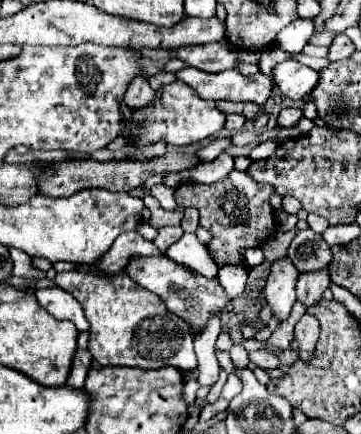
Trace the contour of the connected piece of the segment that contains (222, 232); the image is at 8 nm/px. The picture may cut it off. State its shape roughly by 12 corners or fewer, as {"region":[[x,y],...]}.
{"region":[[232,171],[214,185],[182,183],[218,265],[276,231],[268,183]]}

